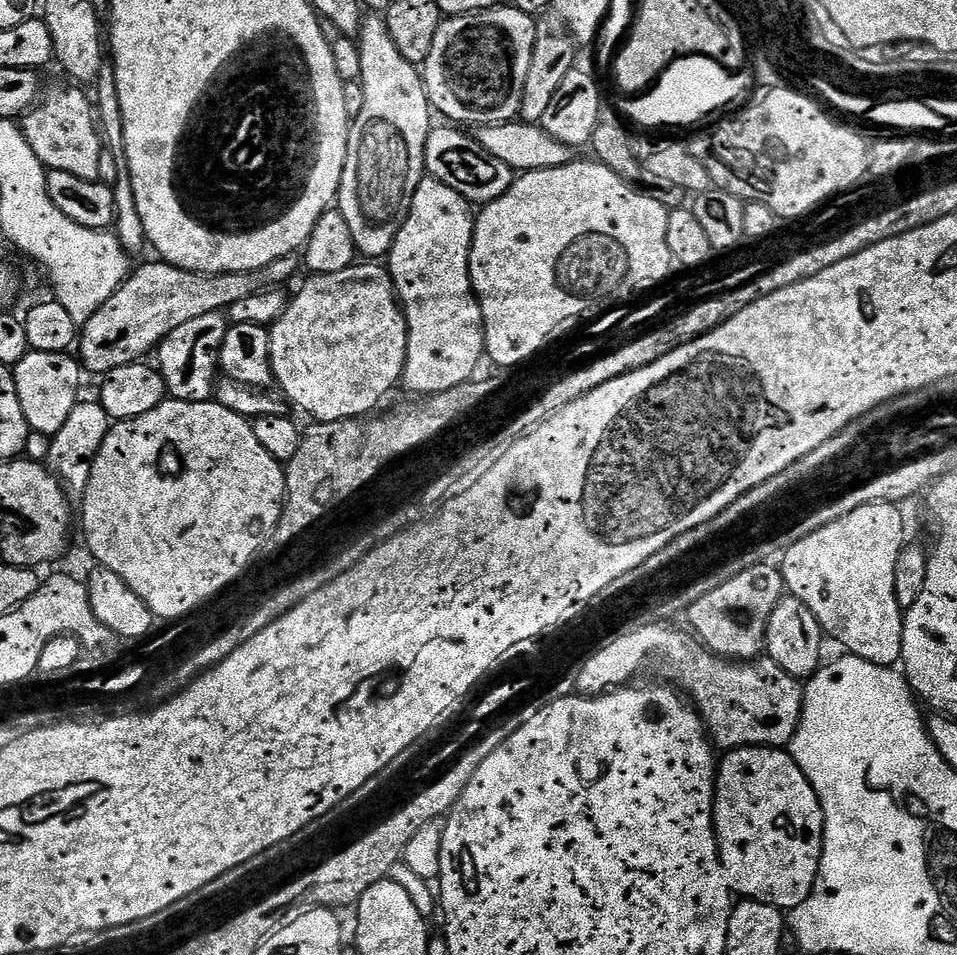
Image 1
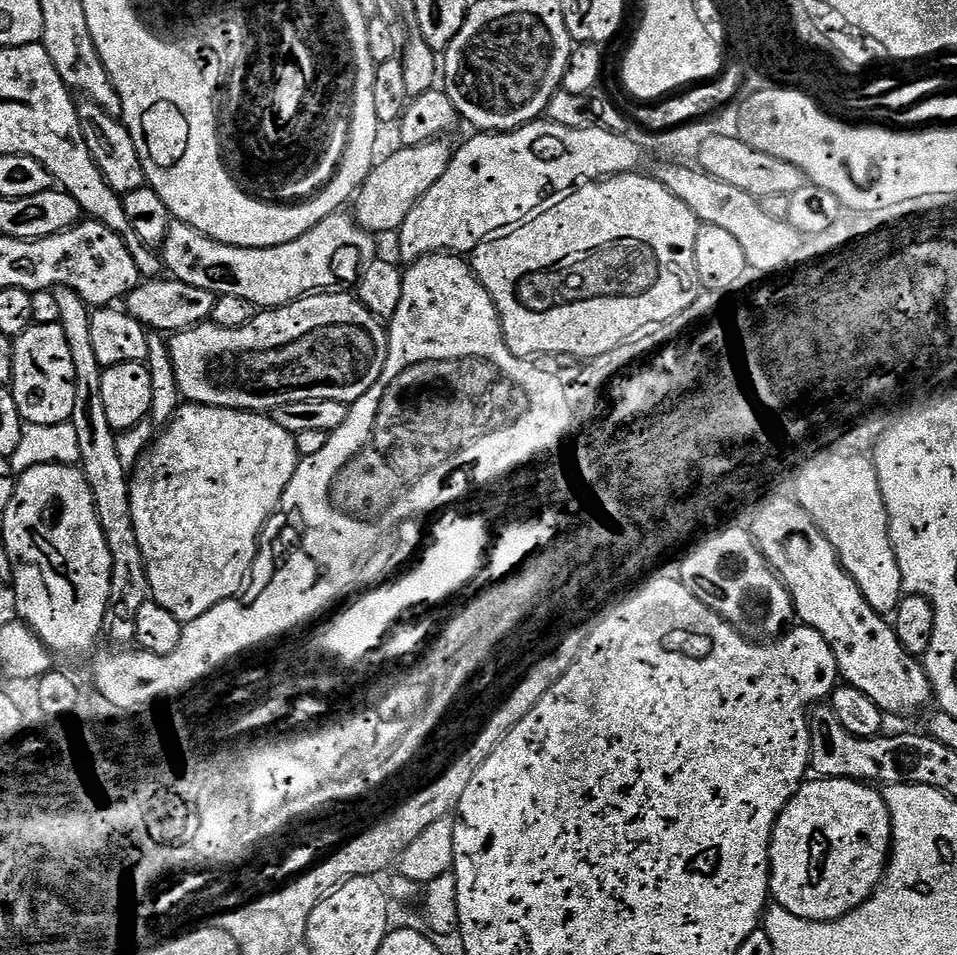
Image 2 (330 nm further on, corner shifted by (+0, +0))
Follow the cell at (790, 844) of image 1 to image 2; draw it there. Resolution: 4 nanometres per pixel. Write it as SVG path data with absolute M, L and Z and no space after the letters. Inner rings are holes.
M812 778L800 785L799 790L794 794L794 798L784 808L784 812L772 831L772 846L769 852L769 864L772 867L772 877L768 883L770 896L785 909L789 916L799 916L801 920L838 920L859 908L869 896L876 890L877 884L884 879L889 859L892 855L892 819L888 813L888 807L883 795L875 787L858 780L829 780L827 778Z

